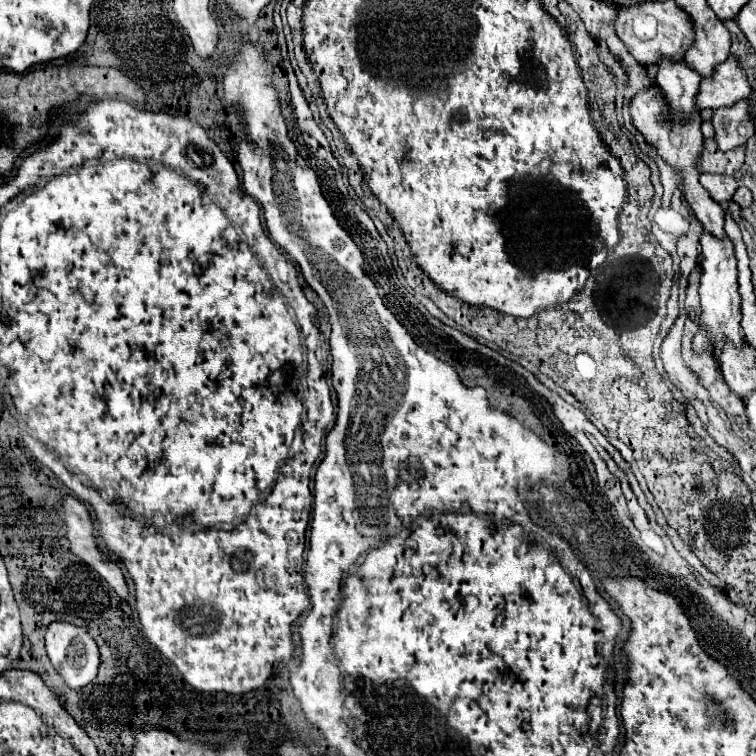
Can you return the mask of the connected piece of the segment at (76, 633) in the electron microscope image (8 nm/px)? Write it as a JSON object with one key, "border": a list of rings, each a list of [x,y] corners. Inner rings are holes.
{"border":[[[52,622],[46,630],[46,652],[48,652],[48,658],[52,660],[54,668],[58,670],[58,674],[68,684],[68,688],[80,690],[80,688],[88,686],[90,682],[94,682],[96,672],[98,672],[100,654],[98,654],[96,642],[90,638],[90,634],[84,628],[78,628],[68,622]]]}

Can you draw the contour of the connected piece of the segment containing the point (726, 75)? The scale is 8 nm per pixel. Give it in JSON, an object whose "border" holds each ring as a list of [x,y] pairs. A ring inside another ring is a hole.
{"border":[[[730,56],[724,64],[720,64],[710,80],[702,80],[700,94],[696,98],[698,108],[718,110],[722,106],[732,106],[744,96],[750,96],[752,86],[740,74],[736,58]]]}

